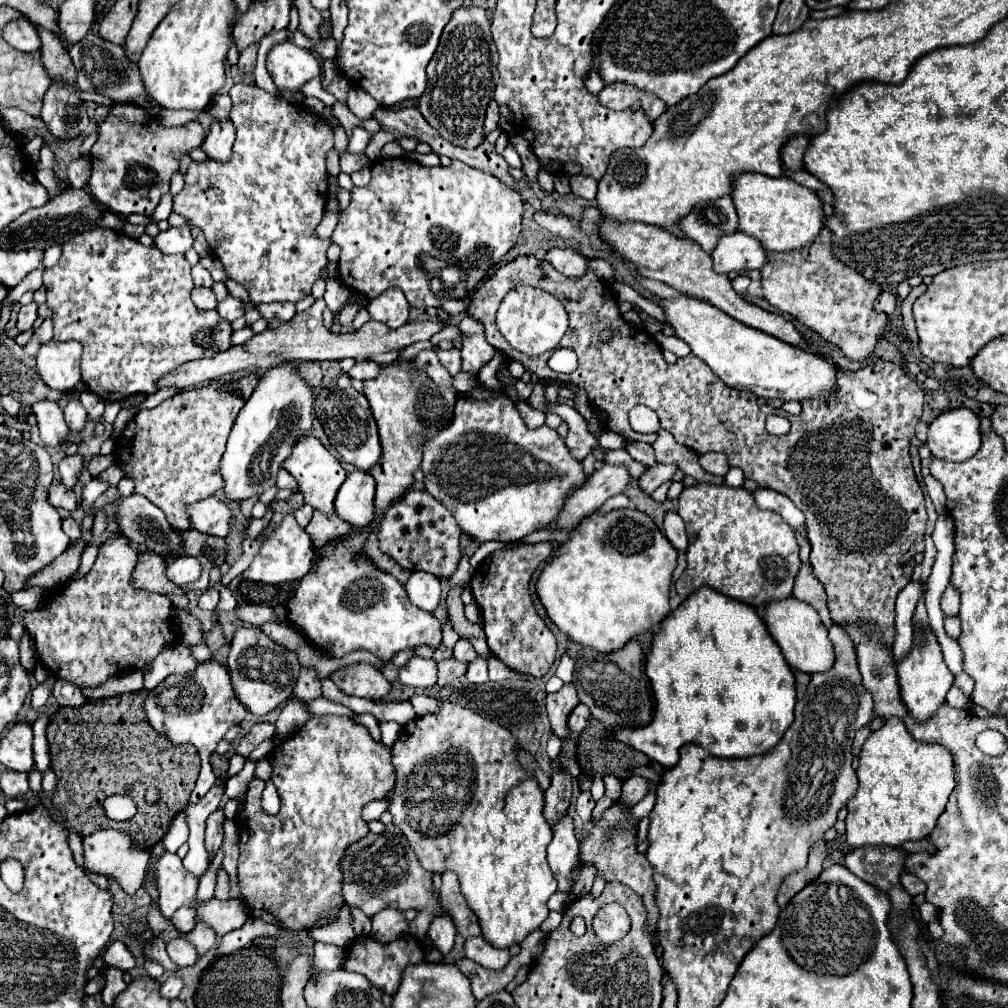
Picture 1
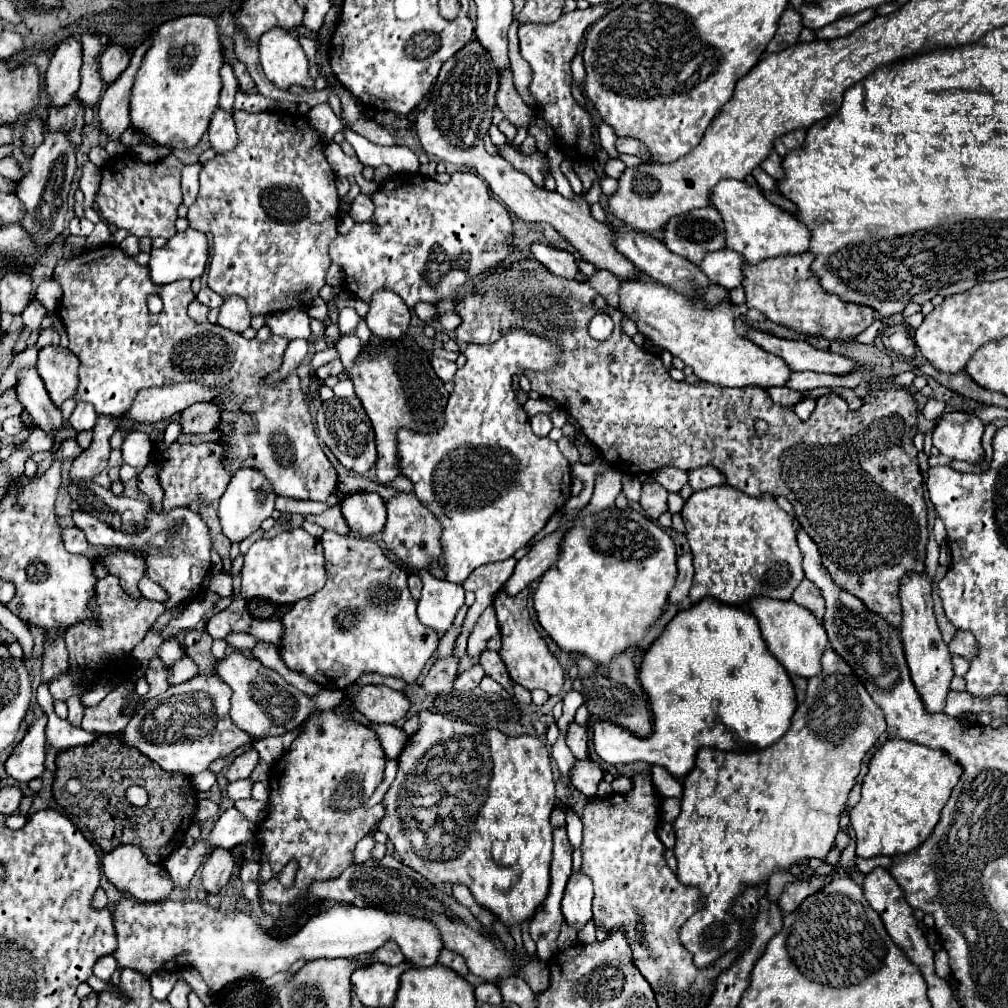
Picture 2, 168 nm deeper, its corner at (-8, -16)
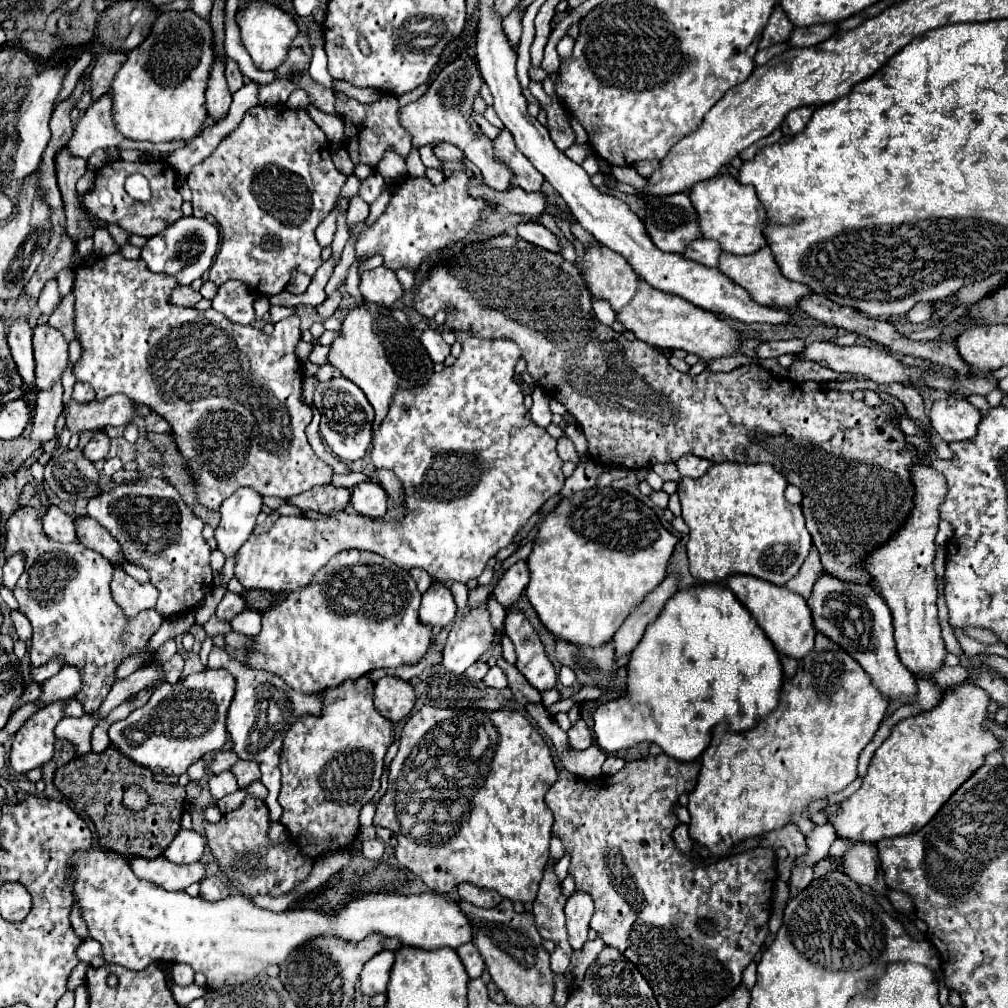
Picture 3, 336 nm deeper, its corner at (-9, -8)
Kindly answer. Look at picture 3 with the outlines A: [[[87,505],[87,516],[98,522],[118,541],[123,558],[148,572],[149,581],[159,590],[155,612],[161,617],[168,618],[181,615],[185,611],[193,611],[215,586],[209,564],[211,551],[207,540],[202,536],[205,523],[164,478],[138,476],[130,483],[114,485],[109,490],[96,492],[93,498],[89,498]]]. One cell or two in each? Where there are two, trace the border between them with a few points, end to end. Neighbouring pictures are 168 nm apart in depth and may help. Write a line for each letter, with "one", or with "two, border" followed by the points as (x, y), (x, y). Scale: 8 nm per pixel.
A: one

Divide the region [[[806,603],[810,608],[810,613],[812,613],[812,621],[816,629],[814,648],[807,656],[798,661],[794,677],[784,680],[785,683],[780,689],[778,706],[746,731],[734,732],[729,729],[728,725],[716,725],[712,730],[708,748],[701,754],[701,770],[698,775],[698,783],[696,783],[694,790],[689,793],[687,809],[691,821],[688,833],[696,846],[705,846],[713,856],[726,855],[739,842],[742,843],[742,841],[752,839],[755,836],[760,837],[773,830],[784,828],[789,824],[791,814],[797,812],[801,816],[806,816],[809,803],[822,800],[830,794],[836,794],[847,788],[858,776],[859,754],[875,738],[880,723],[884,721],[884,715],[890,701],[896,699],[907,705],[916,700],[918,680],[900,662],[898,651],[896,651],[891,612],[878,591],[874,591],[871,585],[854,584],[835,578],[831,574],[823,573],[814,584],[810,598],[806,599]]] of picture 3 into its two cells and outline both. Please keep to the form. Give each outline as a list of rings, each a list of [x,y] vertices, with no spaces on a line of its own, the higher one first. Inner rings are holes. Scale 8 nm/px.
[[[823,573],[814,584],[806,603],[816,631],[853,656],[889,701],[896,699],[904,705],[915,702],[918,680],[900,662],[891,612],[878,591],[874,591],[871,585],[854,584]]]
[[[816,631],[814,648],[807,656],[798,661],[794,677],[787,678],[784,682],[780,689],[779,704],[772,712],[767,716],[763,716],[752,728],[742,732],[731,731],[728,725],[716,725],[712,730],[708,748],[701,754],[701,770],[698,775],[698,783],[696,783],[694,790],[689,793],[687,809],[691,821],[688,833],[696,846],[705,846],[713,856],[726,855],[739,842],[742,843],[742,841],[752,839],[755,836],[760,837],[773,830],[784,828],[789,824],[791,814],[797,812],[801,816],[806,816],[809,803],[822,800],[830,794],[836,794],[854,782],[858,776],[859,754],[875,738],[876,731],[880,723],[884,721],[885,712],[890,704],[889,698],[878,690],[878,687],[875,686],[870,675],[862,669],[860,663],[853,656],[850,656],[848,652],[845,652],[843,648],[838,647],[838,644],[827,639],[827,636],[818,631]]]

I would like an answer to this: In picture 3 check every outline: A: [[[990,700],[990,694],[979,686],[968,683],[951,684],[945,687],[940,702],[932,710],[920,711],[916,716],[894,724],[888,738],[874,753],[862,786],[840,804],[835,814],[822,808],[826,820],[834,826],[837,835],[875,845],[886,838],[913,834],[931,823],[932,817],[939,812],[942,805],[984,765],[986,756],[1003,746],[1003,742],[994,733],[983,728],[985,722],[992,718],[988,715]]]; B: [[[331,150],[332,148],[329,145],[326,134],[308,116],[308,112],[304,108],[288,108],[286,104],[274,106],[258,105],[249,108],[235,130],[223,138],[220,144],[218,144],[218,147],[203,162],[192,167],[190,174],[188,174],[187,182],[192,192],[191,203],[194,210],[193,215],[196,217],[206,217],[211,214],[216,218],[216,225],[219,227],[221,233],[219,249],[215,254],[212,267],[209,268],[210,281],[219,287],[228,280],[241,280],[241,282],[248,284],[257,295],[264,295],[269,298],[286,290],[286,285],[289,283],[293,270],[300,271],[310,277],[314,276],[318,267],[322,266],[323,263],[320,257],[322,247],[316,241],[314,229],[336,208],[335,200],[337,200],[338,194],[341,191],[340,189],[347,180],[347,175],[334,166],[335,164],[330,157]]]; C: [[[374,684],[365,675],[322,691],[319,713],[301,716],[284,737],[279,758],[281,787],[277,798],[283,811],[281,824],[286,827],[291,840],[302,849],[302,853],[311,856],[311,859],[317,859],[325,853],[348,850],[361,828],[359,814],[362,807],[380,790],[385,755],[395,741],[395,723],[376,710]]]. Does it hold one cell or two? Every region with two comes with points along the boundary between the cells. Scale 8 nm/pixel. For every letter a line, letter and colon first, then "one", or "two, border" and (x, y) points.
A: one
B: one
C: one

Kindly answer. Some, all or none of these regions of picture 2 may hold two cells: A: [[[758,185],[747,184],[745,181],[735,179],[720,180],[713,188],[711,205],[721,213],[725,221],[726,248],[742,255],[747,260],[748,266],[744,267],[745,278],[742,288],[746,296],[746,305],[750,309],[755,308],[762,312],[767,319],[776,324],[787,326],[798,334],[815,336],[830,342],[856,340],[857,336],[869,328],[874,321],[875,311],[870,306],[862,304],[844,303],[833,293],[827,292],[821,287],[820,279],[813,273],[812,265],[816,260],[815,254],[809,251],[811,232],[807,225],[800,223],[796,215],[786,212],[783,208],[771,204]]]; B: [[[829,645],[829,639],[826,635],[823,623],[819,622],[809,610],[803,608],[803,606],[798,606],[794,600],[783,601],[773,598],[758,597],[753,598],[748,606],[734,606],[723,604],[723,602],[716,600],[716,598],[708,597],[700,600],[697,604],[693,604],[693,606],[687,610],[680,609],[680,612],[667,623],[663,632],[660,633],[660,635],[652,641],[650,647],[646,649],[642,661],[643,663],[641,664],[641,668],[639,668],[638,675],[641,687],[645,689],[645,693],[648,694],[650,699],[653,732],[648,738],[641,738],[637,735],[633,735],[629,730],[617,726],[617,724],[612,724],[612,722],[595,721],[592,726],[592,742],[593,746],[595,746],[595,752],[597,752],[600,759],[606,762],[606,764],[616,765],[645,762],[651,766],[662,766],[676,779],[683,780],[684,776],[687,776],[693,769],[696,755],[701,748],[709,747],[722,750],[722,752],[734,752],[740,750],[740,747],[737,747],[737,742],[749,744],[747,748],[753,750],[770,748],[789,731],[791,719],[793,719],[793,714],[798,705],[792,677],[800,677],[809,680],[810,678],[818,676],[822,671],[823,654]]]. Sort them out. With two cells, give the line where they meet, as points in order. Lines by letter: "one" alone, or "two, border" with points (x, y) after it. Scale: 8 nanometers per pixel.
A: two, border (808, 251), (796, 255), (776, 255), (748, 265)
B: two, border (747, 606), (757, 620), (760, 634), (770, 653), (791, 677)

